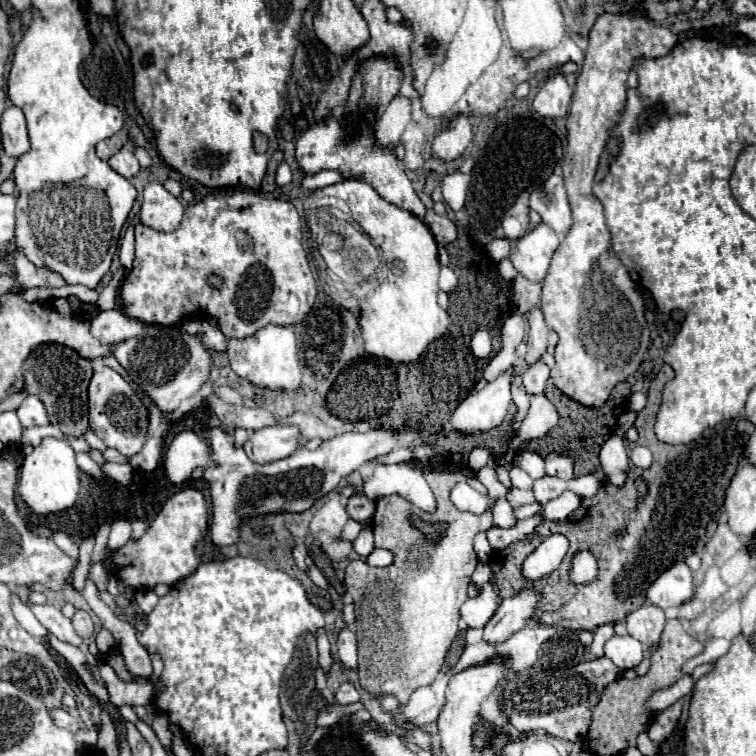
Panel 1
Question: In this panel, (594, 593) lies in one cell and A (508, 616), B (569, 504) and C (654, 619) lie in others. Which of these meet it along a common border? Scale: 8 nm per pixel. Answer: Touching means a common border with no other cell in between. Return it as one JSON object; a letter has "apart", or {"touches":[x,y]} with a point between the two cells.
{"A":{"touches":[526,589]},"B":{"touches":[569,516]},"C":{"touches":[631,611]}}

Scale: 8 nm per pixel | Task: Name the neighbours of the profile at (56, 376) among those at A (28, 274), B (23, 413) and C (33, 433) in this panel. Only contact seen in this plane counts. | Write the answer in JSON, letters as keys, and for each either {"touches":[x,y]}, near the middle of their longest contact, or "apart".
{"A":"apart","B":{"touches":[41,403]},"C":{"touches":[58,428]}}

